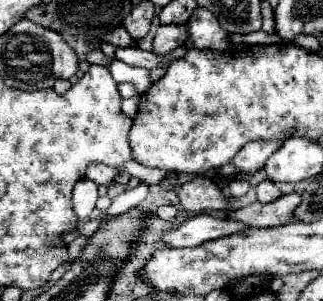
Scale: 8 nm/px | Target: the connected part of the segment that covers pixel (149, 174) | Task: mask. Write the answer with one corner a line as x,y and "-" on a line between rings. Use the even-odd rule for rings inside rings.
128,163
122,171
124,173
130,173
132,177
136,177
136,179
148,183
148,185
150,183
158,183
158,177
164,175
164,171
160,171
160,169
148,169
148,167
140,165
140,163

